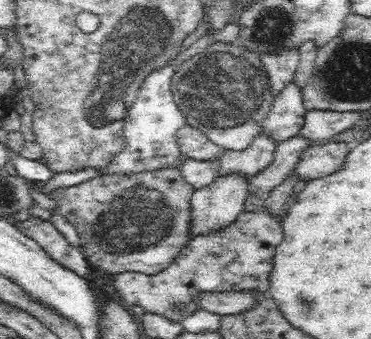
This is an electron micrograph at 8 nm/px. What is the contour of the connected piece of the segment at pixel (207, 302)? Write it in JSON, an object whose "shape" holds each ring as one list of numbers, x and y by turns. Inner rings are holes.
{"shape":[[251,291,201,292,196,303,213,314,234,315,249,310,256,301]]}

